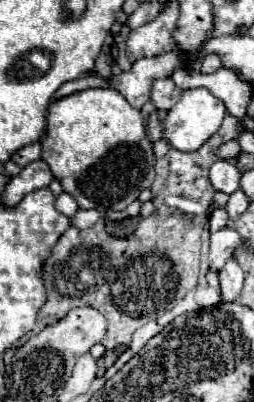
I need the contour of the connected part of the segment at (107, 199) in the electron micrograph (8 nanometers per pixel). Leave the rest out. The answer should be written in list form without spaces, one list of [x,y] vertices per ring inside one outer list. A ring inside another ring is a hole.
[[[88,88],[50,104],[42,160],[82,210],[94,208],[100,214],[124,210],[142,190],[150,188],[156,162],[140,110],[132,108],[120,92],[108,88]]]

